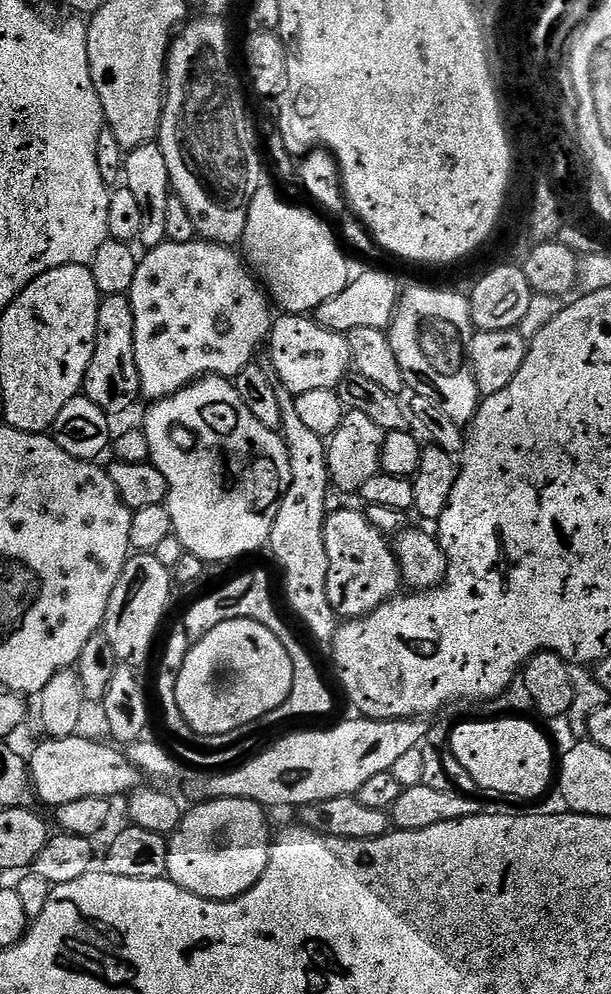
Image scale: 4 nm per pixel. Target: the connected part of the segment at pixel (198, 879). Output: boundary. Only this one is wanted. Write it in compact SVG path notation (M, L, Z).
M205 800L192 807L196 808L187 809L180 827L171 833L167 879L207 900L233 900L246 894L270 862L274 840L268 837L269 813L253 800Z

